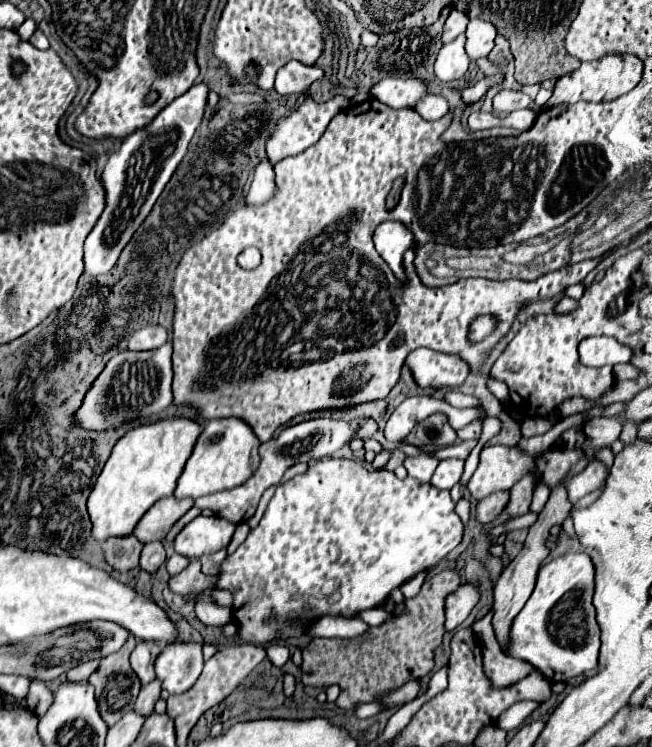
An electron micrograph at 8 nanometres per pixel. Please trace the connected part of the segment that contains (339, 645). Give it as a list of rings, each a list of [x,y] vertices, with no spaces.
[[[456,570],[440,572],[426,578],[420,592],[404,602],[404,614],[392,616],[380,626],[370,626],[368,632],[356,638],[312,638],[302,650],[302,682],[318,688],[338,684],[342,688],[340,708],[352,712],[356,702],[374,702],[378,694],[426,676],[434,668],[434,650],[446,634],[444,600],[458,586]]]

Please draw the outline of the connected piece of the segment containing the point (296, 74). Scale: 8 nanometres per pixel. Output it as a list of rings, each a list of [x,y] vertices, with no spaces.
[[[292,60],[276,72],[274,88],[280,95],[293,93],[293,91],[307,91],[307,84],[311,80],[324,78],[324,70],[318,66],[305,66],[301,62]]]

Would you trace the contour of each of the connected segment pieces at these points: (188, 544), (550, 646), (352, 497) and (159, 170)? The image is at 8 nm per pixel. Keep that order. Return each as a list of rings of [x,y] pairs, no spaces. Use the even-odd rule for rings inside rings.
[[[198,516],[174,540],[174,550],[188,558],[212,554],[224,550],[234,534],[236,526],[218,516]]]
[[[586,552],[564,554],[538,570],[536,588],[510,628],[508,654],[530,662],[546,680],[568,682],[598,666],[600,628],[592,604],[594,564]]]
[[[328,458],[328,460],[318,460],[310,464],[310,470],[306,474],[300,474],[276,488],[276,494],[272,496],[260,524],[250,530],[248,538],[238,546],[238,550],[226,558],[226,562],[220,568],[220,580],[218,588],[226,588],[234,594],[234,620],[238,622],[240,630],[240,640],[246,642],[256,642],[256,644],[270,644],[272,640],[288,640],[292,636],[304,634],[304,626],[324,614],[336,614],[336,616],[356,616],[356,612],[366,610],[366,608],[376,608],[380,606],[392,588],[400,586],[408,578],[412,578],[420,570],[430,570],[436,562],[440,562],[452,548],[456,548],[462,540],[464,534],[464,524],[460,516],[454,512],[456,502],[452,500],[448,490],[438,490],[432,484],[420,484],[416,478],[404,478],[400,480],[394,472],[390,470],[368,470],[366,466],[354,462],[354,460],[338,460],[338,458]],[[288,618],[298,618],[298,626],[292,628],[286,620]]]
[[[194,84],[186,94],[170,102],[148,128],[126,138],[124,148],[110,154],[110,160],[102,172],[102,182],[106,188],[106,210],[102,212],[98,224],[88,234],[84,242],[84,274],[100,276],[108,274],[120,258],[120,252],[130,242],[132,234],[150,214],[170,176],[174,174],[178,162],[184,158],[188,142],[192,140],[196,128],[202,122],[208,98],[208,84]]]

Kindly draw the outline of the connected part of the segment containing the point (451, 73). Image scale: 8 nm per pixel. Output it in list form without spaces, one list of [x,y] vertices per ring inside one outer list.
[[[460,34],[454,42],[442,46],[442,50],[438,52],[436,64],[434,64],[438,80],[452,82],[452,80],[462,78],[468,72],[470,60],[464,52],[464,42],[466,42],[466,36]]]

